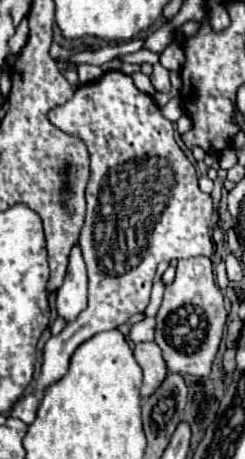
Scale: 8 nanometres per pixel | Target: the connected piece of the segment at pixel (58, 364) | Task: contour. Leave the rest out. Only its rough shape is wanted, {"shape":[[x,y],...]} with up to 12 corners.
{"shape":[[120,70],[52,110],[90,150],[88,306],[38,392],[144,312],[160,262],[212,258],[210,194]]}

